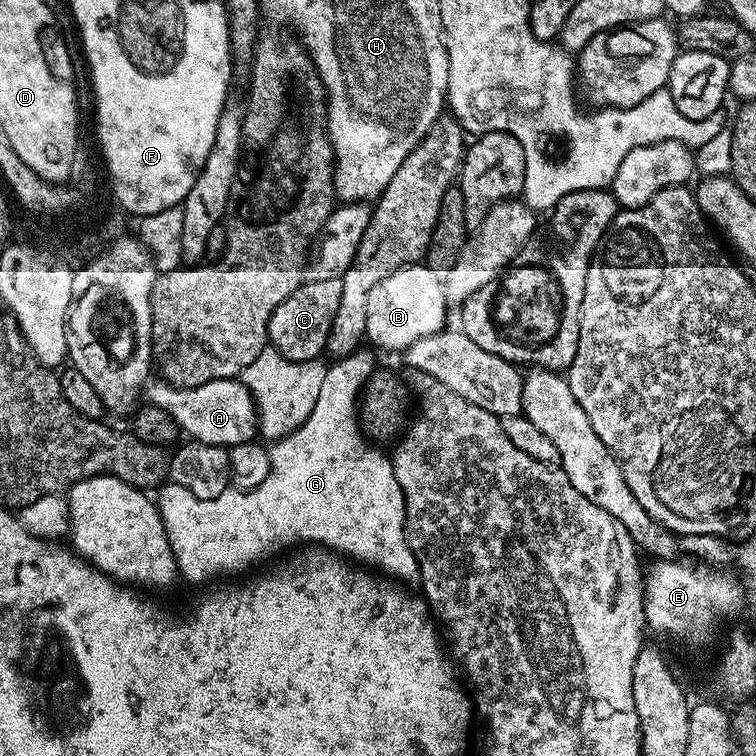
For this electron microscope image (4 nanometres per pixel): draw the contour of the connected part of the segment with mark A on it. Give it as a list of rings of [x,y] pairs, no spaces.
[[[239,379],[215,380],[193,388],[175,388],[172,384],[155,383],[147,385],[147,403],[161,407],[185,437],[199,444],[213,444],[223,448],[234,444],[247,444],[257,435],[256,405],[247,386]]]

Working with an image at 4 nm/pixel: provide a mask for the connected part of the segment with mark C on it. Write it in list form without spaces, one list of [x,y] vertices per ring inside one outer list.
[[[342,278],[303,281],[271,315],[268,323],[269,343],[288,361],[317,359],[327,347],[329,331],[341,300]]]

